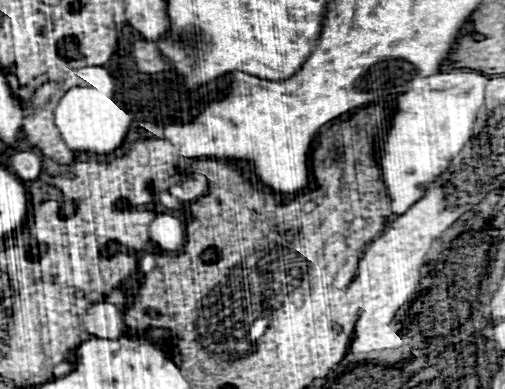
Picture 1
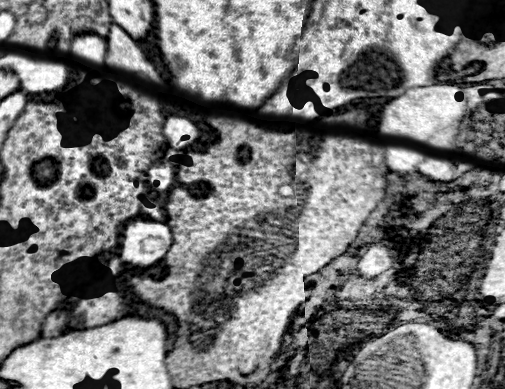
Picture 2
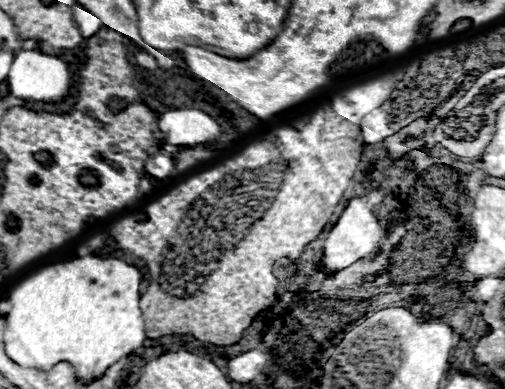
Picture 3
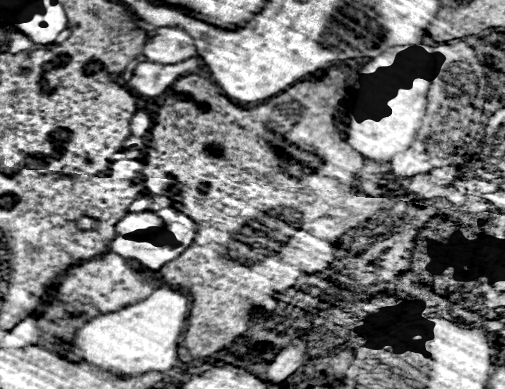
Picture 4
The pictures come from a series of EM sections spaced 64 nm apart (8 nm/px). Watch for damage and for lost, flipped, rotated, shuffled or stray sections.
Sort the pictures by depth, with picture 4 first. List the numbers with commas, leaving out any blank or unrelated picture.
4, 2, 3, 1

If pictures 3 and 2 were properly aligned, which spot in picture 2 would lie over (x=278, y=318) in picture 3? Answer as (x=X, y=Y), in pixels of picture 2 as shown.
(x=301, y=360)

